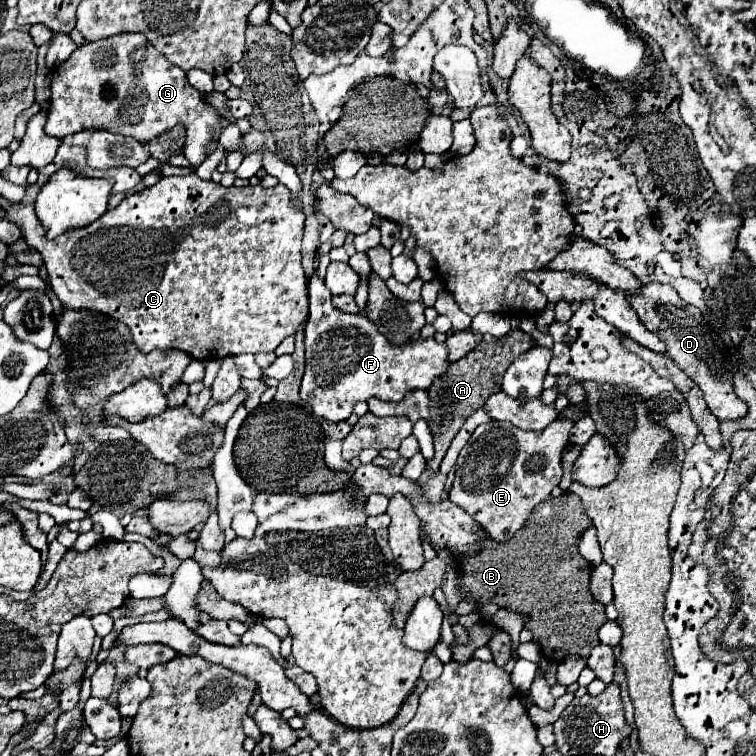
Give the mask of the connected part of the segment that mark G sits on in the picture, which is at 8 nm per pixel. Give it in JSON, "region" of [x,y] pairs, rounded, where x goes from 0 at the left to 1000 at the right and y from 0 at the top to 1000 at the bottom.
{"region":[[[159,44],[151,49],[140,49],[132,54],[106,60],[90,81],[69,94],[69,128],[66,128],[66,155],[61,163],[61,176],[74,184],[85,184],[87,179],[106,173],[146,173],[159,179],[172,179],[185,189],[198,189],[209,179],[225,173],[233,165],[246,168],[243,187],[243,208],[251,221],[262,221],[272,210],[272,200],[278,197],[283,179],[302,168],[302,157],[291,155],[286,144],[270,131],[270,126],[257,118],[246,97],[228,86],[214,70],[209,70],[188,44]]]}

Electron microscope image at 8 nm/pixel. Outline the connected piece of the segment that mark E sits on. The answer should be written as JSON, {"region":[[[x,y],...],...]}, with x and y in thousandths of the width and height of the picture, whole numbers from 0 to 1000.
{"region":[[[735,554],[717,570],[690,570],[669,557],[648,557],[632,562],[624,573],[622,583],[608,597],[603,610],[603,631],[595,647],[595,663],[611,671],[627,689],[638,694],[656,716],[672,716],[698,687],[706,668],[712,668],[728,649],[741,639],[743,620],[741,620],[741,599],[751,589],[751,575],[757,567],[757,557]]]}

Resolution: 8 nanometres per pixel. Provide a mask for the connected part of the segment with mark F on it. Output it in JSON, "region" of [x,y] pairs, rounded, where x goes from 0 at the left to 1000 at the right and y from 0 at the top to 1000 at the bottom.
{"region":[[[418,364],[407,374],[410,388],[410,419],[402,433],[402,454],[405,454],[405,491],[397,509],[397,528],[410,533],[421,552],[434,557],[458,557],[466,549],[466,538],[474,530],[487,530],[489,525],[500,525],[508,530],[532,530],[537,517],[542,515],[566,515],[569,507],[590,493],[590,459],[569,448],[553,448],[550,454],[540,451],[532,459],[516,456],[508,443],[500,440],[497,430],[481,417],[452,414],[439,403],[439,388],[431,382],[429,372]]]}

